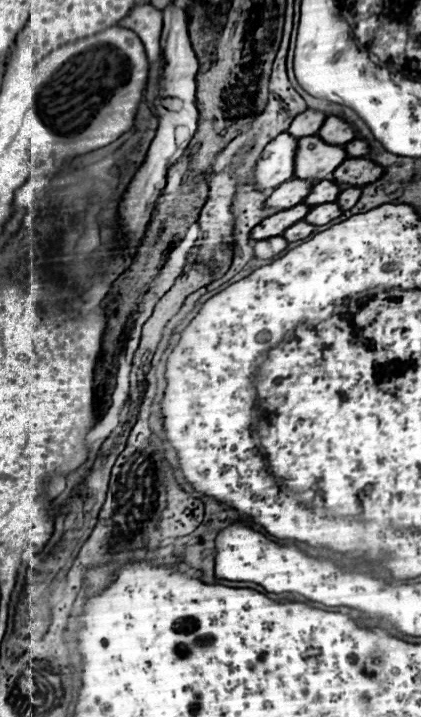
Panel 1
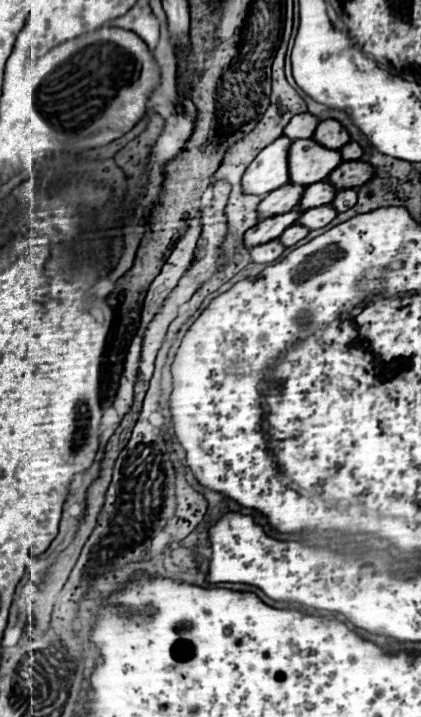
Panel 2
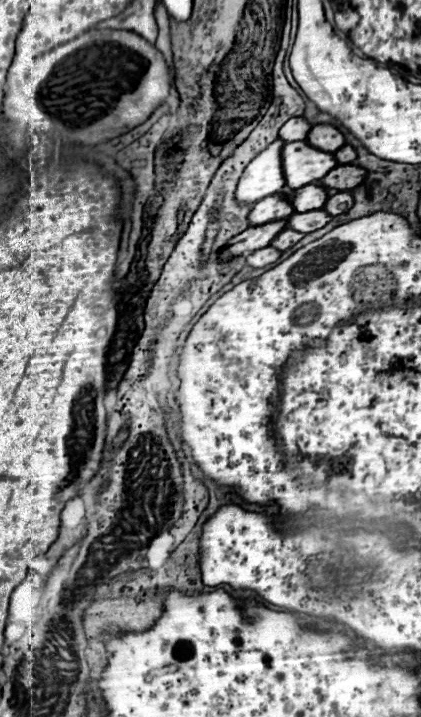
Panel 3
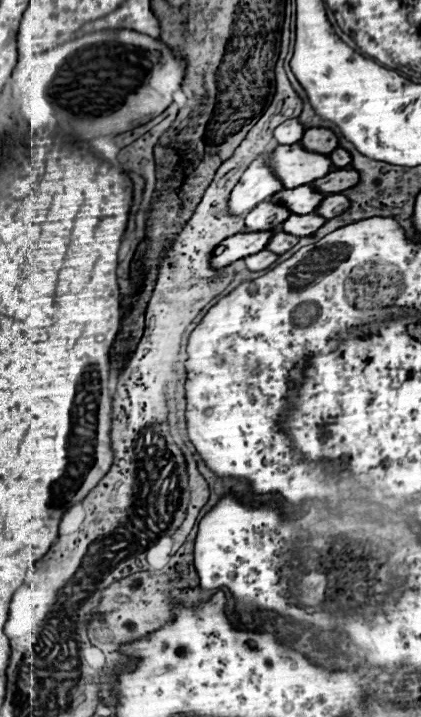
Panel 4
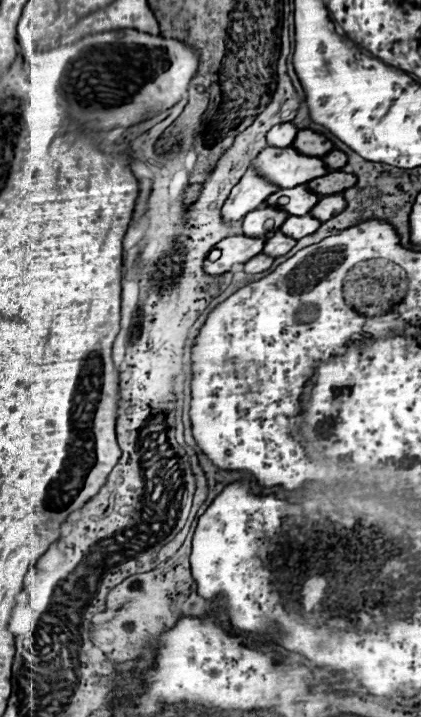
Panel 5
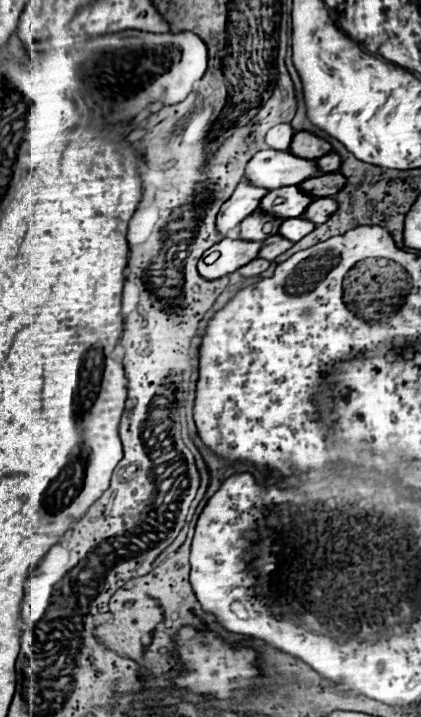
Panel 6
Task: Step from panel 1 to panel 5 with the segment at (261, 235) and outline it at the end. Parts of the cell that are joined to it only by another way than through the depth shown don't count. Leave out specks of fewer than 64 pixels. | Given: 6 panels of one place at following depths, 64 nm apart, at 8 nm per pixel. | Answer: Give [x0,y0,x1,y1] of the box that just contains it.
[204,236,266,276]

